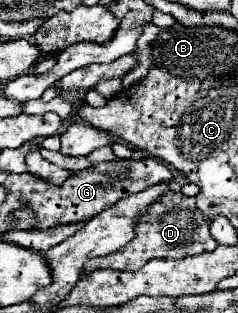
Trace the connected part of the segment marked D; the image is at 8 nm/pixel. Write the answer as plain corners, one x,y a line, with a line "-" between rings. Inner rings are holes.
168,192
164,194
154,206
148,208
148,216
138,222
136,236
132,242
128,242
122,250
112,252
108,256
92,258
84,264
86,272
110,268
110,270
138,270
152,258
162,260
182,260
186,256
196,256
202,252
212,252
218,246
218,242
210,234
210,222
206,216
198,210
194,196
184,196
182,192

